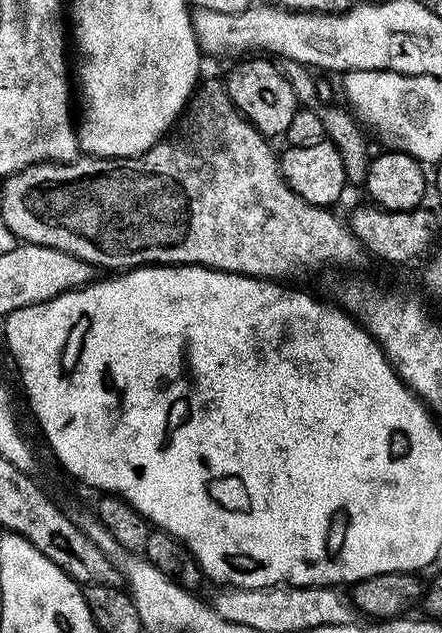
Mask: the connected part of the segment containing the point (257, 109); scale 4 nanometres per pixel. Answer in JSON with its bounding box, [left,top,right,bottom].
[223,56,299,139]

